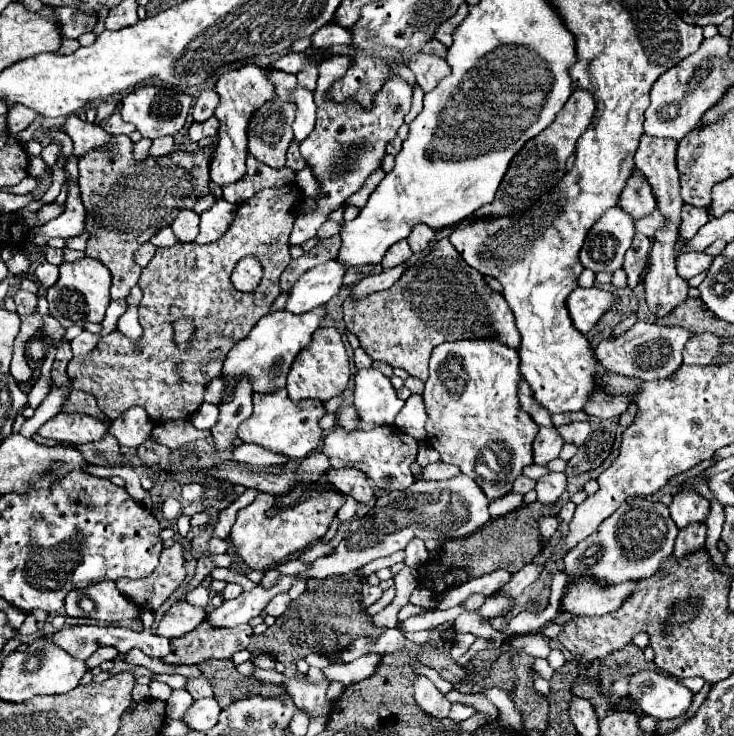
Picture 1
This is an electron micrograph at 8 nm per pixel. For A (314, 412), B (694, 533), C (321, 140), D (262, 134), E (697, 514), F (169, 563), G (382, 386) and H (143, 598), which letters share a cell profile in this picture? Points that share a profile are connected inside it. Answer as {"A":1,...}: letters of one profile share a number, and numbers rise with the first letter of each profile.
{"A":1,"B":2,"C":3,"D":4,"E":5,"F":6,"G":7,"H":6}

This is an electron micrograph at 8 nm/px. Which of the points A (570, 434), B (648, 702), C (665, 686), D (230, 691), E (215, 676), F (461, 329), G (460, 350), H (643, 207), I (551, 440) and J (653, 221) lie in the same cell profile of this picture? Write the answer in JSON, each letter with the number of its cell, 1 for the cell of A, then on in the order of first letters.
{"A":1,"B":2,"C":2,"D":3,"E":3,"F":4,"G":5,"H":6,"I":7,"J":8}

